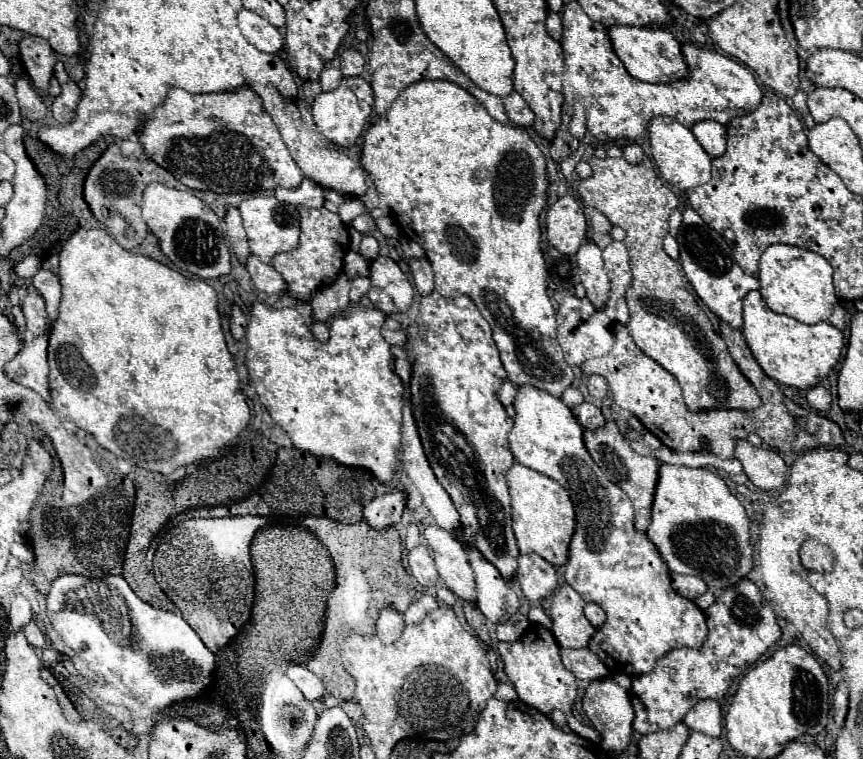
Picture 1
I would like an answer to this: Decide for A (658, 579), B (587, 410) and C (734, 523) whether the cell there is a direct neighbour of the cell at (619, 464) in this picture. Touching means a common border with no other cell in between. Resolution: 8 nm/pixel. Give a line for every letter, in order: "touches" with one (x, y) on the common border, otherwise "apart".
A: touches (613, 482)
B: touches (597, 427)
C: touches (652, 497)

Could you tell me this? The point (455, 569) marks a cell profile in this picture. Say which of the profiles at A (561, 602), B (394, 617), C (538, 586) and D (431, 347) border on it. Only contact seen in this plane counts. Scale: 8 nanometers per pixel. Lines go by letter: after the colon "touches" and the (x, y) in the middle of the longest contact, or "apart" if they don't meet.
A: apart
B: apart
C: apart
D: touches (459, 541)

